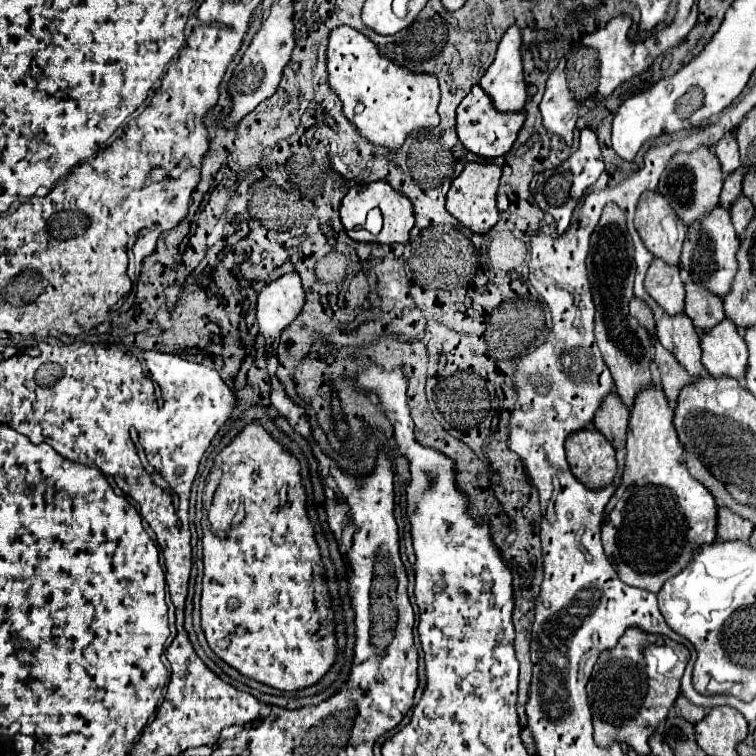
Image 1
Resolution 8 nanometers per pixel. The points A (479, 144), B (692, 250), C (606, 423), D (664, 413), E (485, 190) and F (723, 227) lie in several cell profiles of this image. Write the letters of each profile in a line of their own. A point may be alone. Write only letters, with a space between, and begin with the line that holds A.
A
B F
C
D
E

